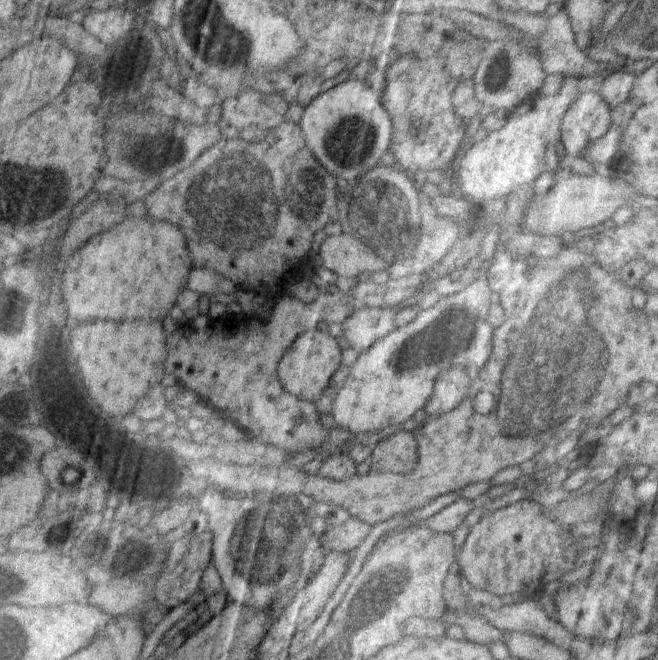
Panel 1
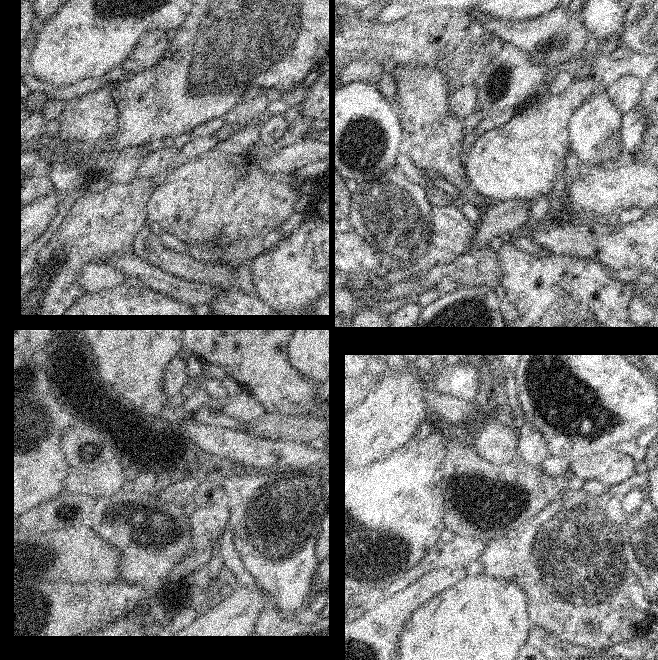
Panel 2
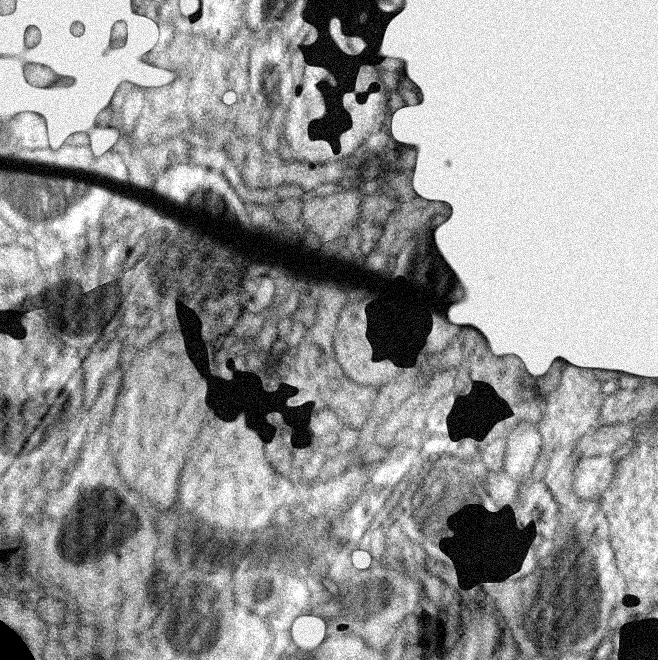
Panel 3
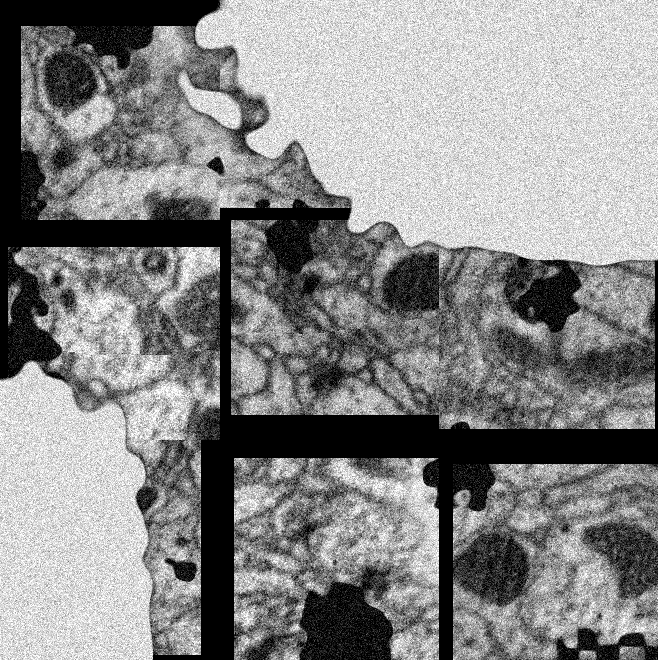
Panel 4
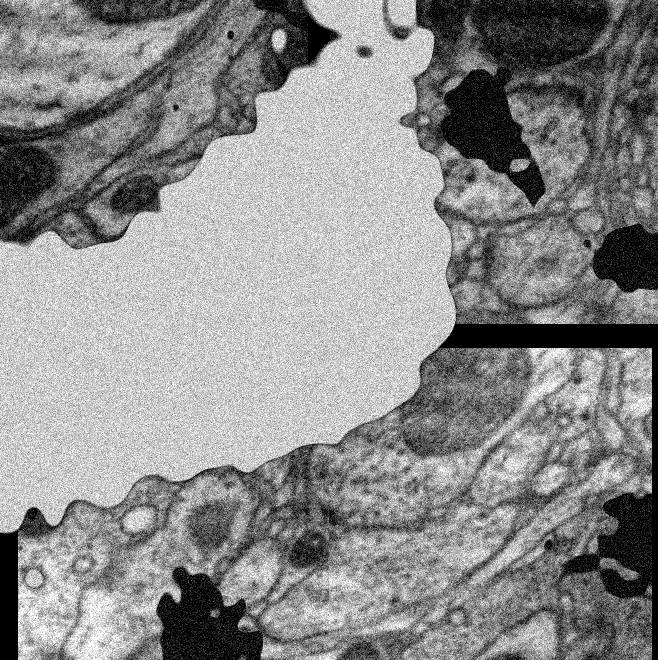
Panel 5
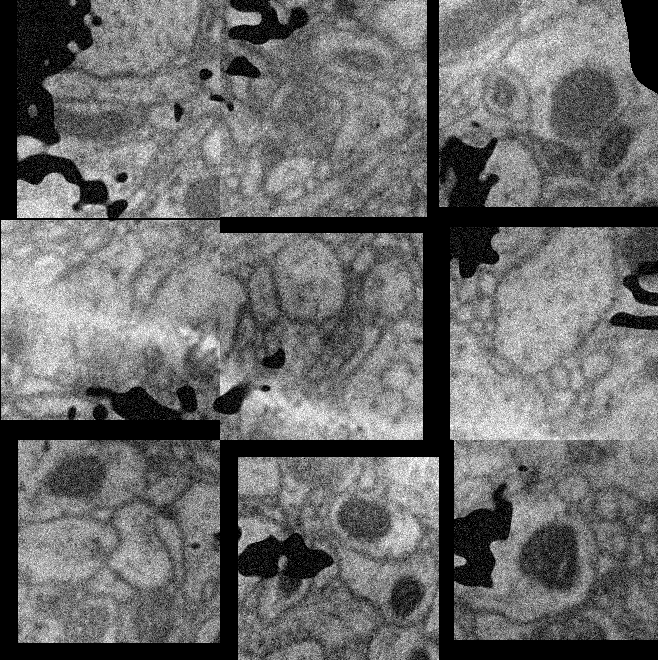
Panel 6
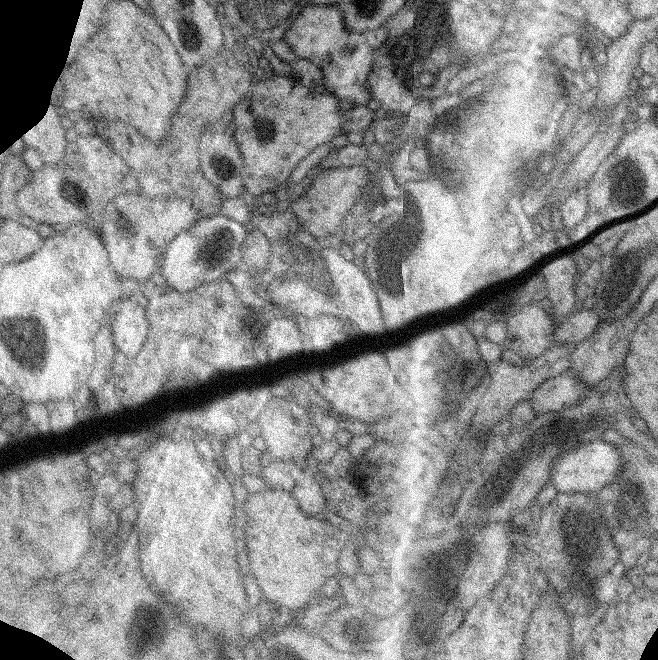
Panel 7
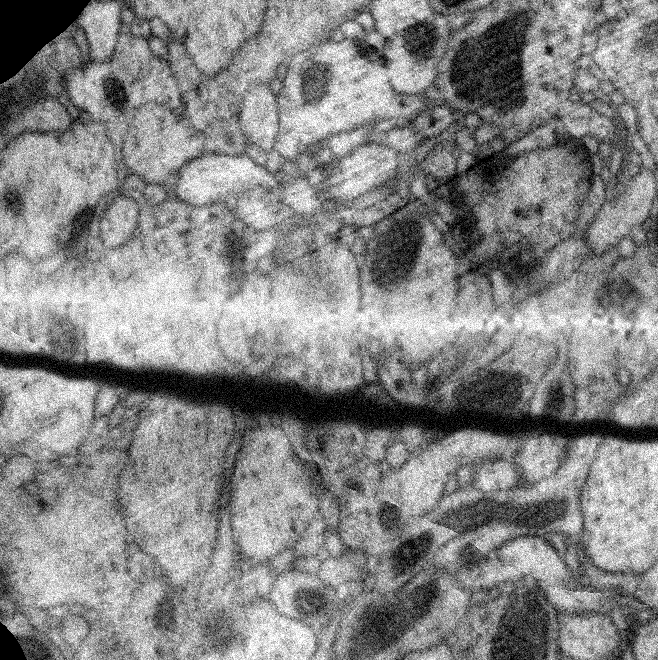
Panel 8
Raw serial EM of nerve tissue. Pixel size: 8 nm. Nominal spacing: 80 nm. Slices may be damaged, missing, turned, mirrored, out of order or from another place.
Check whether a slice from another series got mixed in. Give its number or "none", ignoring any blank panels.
5

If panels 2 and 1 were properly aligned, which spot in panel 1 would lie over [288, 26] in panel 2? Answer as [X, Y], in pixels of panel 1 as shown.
[597, 371]

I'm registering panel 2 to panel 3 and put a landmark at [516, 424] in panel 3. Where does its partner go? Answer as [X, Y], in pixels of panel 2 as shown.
[62, 184]

